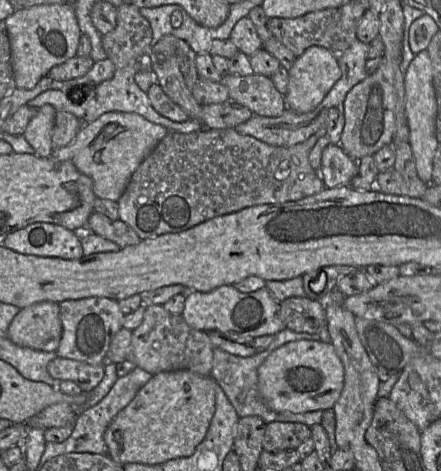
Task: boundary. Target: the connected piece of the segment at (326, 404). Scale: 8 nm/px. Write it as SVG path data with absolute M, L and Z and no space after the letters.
M313 340L288 342L274 350L259 366L258 390L275 412L304 413L331 409L344 387L344 367L331 343Z

